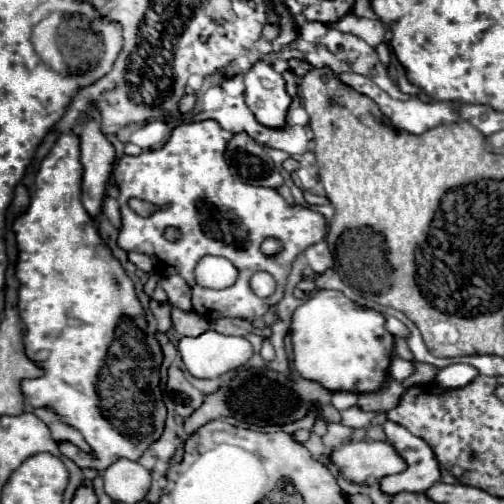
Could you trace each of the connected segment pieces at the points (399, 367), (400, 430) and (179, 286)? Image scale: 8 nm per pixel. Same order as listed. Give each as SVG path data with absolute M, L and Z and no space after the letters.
M395 357L395 359L393 359L391 369L389 369L391 377L393 377L393 379L397 379L397 381L407 379L409 375L413 375L413 371L415 371L415 365L413 365L411 361L407 361L407 359L399 359L399 357Z
M387 421L383 425L387 441L405 459L407 469L397 475L387 475L379 481L381 491L389 497L397 493L425 493L433 483L439 481L439 463L435 463L433 449L421 439L409 433L405 427Z
M167 275L159 281L159 287L167 293L171 305L179 307L181 311L191 311L191 291L187 289L187 283L181 277Z

